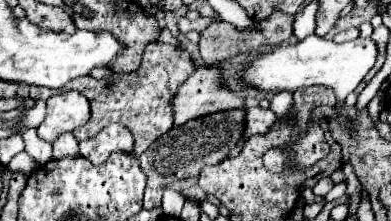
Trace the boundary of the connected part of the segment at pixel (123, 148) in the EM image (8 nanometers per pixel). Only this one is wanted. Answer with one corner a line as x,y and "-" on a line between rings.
109,124
101,134
93,136
91,140
79,142
79,150
83,158
99,166
117,150
125,154
133,154
133,136
125,126

